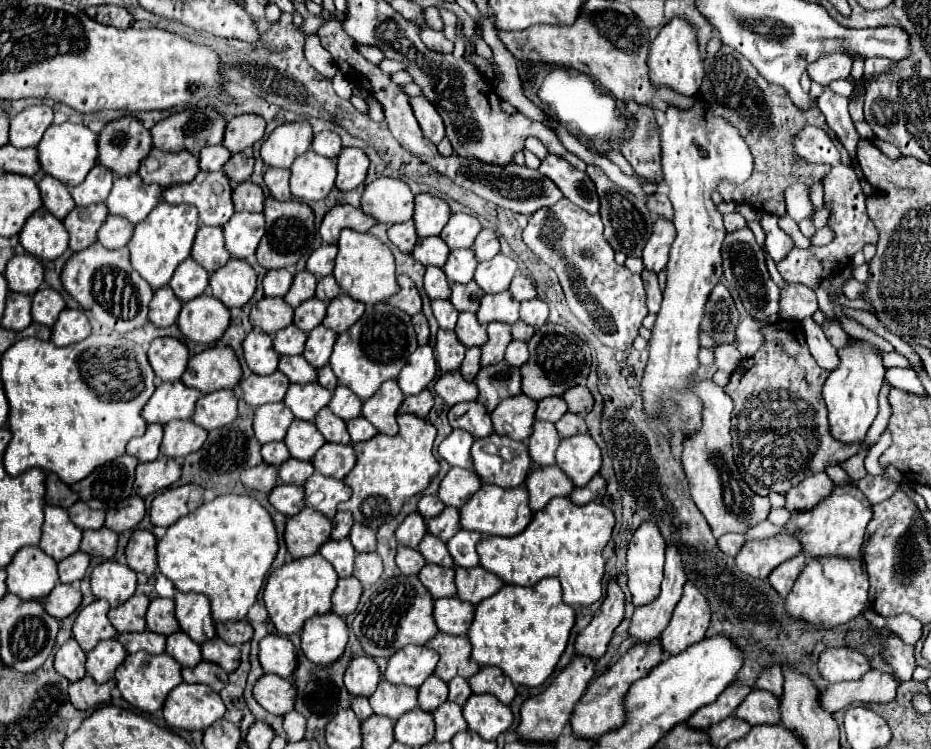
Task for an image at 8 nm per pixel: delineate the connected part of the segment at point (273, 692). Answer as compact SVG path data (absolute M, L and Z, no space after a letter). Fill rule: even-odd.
M264 674L254 686L254 698L270 714L284 716L294 708L296 688L292 680L278 678L276 674Z

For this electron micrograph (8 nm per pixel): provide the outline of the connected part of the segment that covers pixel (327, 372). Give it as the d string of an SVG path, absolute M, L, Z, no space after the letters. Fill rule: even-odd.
M324 366L324 368L318 368L318 384L320 382L324 382L322 386L324 388L328 388L328 386L338 386L338 378L334 376L334 372L332 372L332 368L330 366ZM334 382L334 384L332 384Z

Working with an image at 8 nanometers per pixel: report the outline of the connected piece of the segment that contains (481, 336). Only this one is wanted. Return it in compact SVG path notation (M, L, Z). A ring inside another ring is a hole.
M462 312L460 314L458 324L456 324L456 336L466 348L482 346L488 340L486 328L480 326L478 320L476 320L476 314L470 314L470 312Z

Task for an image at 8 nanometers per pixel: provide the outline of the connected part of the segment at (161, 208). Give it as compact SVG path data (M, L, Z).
M160 202L144 222L140 222L134 228L132 240L128 242L130 248L130 258L132 258L132 266L134 270L138 270L144 280L154 288L162 288L170 282L174 270L178 268L178 264L182 264L192 250L192 242L198 230L198 210L194 206L172 206L166 202Z

